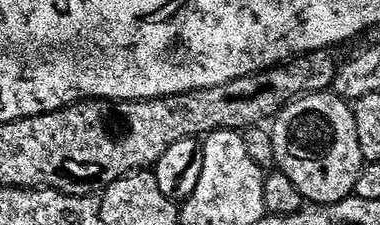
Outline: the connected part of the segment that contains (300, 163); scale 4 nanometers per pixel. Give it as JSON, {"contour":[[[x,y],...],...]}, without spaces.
{"contour":[[[332,91],[298,96],[297,99],[284,104],[271,120],[271,146],[275,146],[273,163],[276,171],[287,174],[295,190],[299,190],[301,197],[310,205],[334,204],[352,193],[355,178],[359,178],[359,170],[363,163],[359,150],[359,134],[355,134],[352,107],[333,95]]]}

